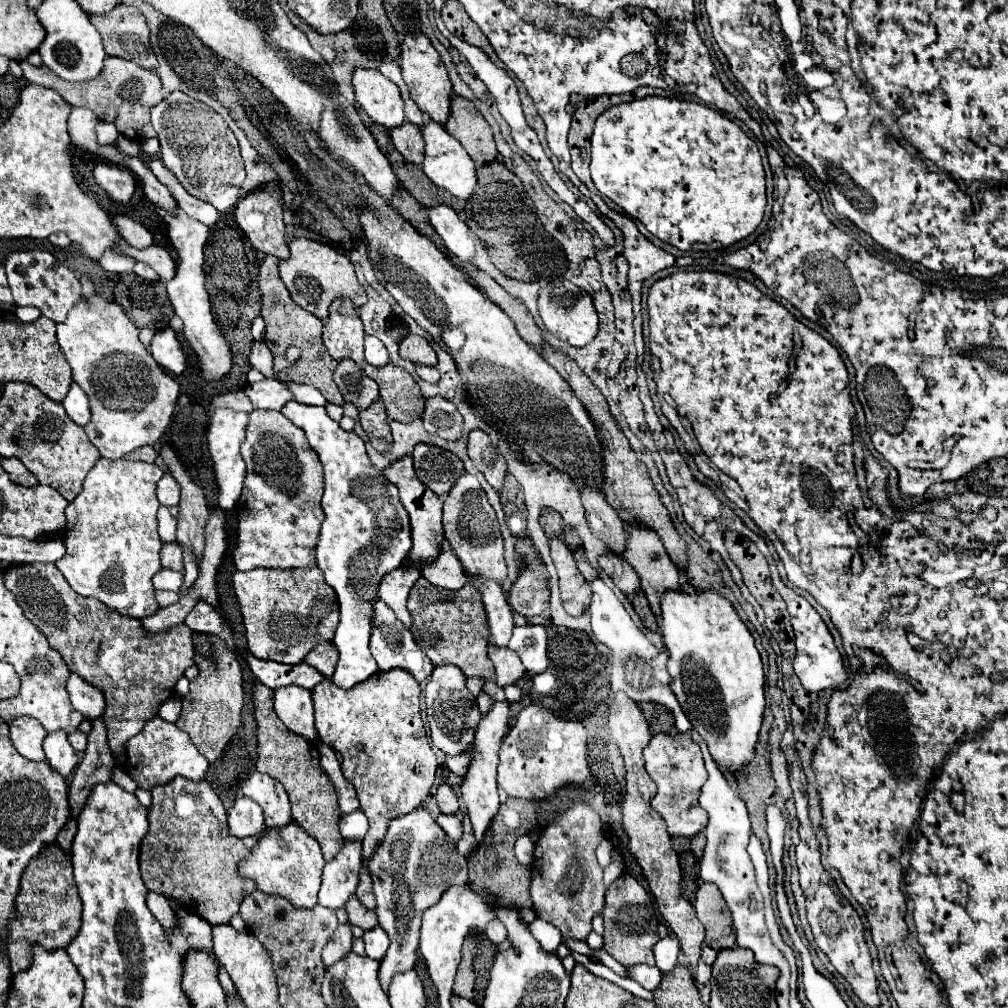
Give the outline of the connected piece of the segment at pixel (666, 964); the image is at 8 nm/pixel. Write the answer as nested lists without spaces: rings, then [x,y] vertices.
[[[666,936],[662,938],[656,946],[654,946],[654,958],[656,958],[656,966],[662,972],[672,972],[674,966],[678,964],[678,956],[680,956],[680,944],[676,938]]]

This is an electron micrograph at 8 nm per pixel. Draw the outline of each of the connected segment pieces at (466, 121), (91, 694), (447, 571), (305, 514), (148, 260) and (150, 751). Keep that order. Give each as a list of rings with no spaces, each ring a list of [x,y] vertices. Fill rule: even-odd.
[[[456,94],[452,96],[450,118],[444,124],[444,128],[456,140],[460,140],[460,144],[476,162],[476,166],[498,160],[498,150],[494,144],[490,124],[484,120],[484,116],[476,110],[476,106],[470,100]]]
[[[70,674],[68,678],[68,692],[70,692],[70,700],[72,706],[82,712],[84,716],[88,716],[90,720],[102,716],[104,712],[104,704],[106,700],[102,700],[102,692],[98,692],[98,688],[94,688],[92,684],[86,684],[86,680],[82,680],[78,674]]]
[[[452,550],[442,552],[430,566],[422,570],[422,576],[430,580],[434,586],[448,588],[448,590],[460,590],[466,584],[462,564],[458,562]]]
[[[252,410],[246,426],[246,440],[242,444],[242,460],[246,462],[246,480],[242,496],[236,504],[238,538],[236,548],[232,552],[236,570],[248,572],[254,568],[314,568],[314,544],[318,544],[318,530],[324,520],[320,504],[324,472],[316,452],[306,440],[306,434],[278,410]]]
[[[132,246],[124,248],[130,256],[134,256],[138,262],[144,262],[148,266],[152,266],[158,276],[162,278],[162,282],[168,282],[174,278],[174,272],[176,272],[176,262],[172,260],[172,256],[168,254],[166,248],[162,246],[150,246],[146,250],[136,250]]]
[[[154,716],[152,720],[148,720],[142,732],[138,732],[126,742],[124,756],[126,756],[124,772],[144,790],[152,790],[154,786],[168,784],[170,780],[174,780],[174,776],[204,780],[208,770],[208,760],[198,752],[190,736],[186,736],[186,732],[182,732],[176,724],[166,722],[160,716]]]

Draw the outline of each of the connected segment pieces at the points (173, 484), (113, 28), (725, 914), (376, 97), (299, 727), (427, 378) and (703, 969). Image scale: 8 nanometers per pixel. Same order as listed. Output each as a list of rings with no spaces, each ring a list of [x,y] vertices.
[[[166,470],[164,476],[158,480],[158,500],[164,506],[172,506],[180,502],[180,488],[174,476],[170,476],[170,470]]]
[[[118,4],[104,16],[90,16],[92,24],[104,40],[104,48],[110,56],[126,58],[146,70],[158,66],[156,54],[150,46],[150,28],[134,6]]]
[[[702,884],[696,892],[694,908],[698,914],[698,920],[706,928],[706,942],[714,950],[732,948],[736,944],[734,926],[730,924],[730,910],[726,908],[726,902],[722,900],[722,894],[714,884]]]
[[[354,70],[352,84],[356,90],[356,104],[372,118],[372,122],[392,130],[404,122],[404,100],[394,82],[378,70]]]
[[[284,686],[274,690],[274,712],[296,734],[302,734],[310,742],[318,742],[314,730],[314,700],[310,690]]]
[[[416,366],[416,374],[418,374],[424,382],[430,382],[430,384],[434,384],[434,382],[440,380],[438,370],[432,368],[432,366]]]
[[[700,960],[698,966],[696,966],[696,976],[694,976],[700,988],[702,988],[704,984],[708,984],[708,980],[710,980],[710,972],[712,972],[712,968]]]

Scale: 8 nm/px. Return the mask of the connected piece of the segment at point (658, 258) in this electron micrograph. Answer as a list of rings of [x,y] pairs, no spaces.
[[[642,236],[644,250],[638,248],[638,252],[628,252],[626,258],[630,260],[630,272],[628,272],[628,288],[630,288],[630,296],[632,296],[632,304],[634,304],[634,328],[636,328],[636,348],[638,348],[638,358],[644,356],[644,340],[642,340],[642,314],[640,314],[640,290],[642,290],[642,282],[646,278],[650,278],[652,274],[656,274],[658,270],[676,265],[677,259],[664,252],[662,248],[654,246],[650,240],[646,240]]]

